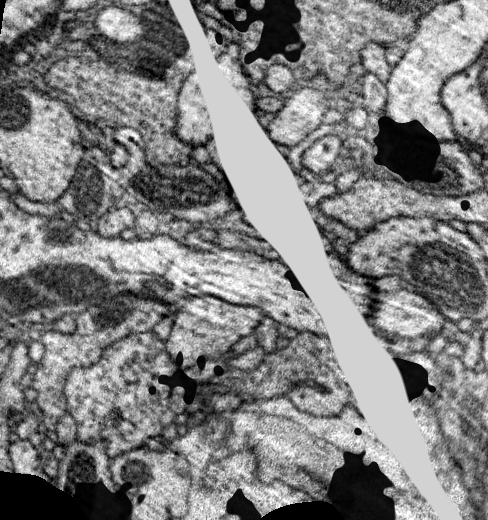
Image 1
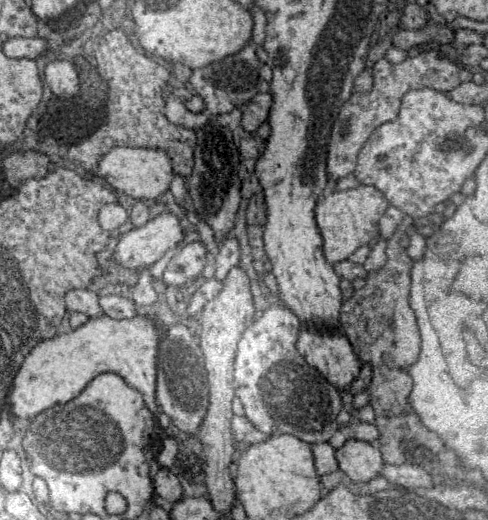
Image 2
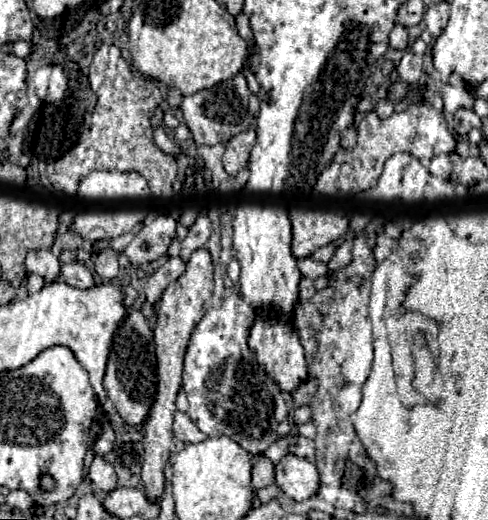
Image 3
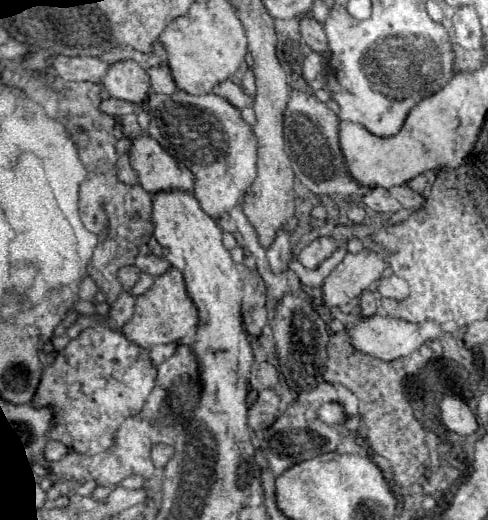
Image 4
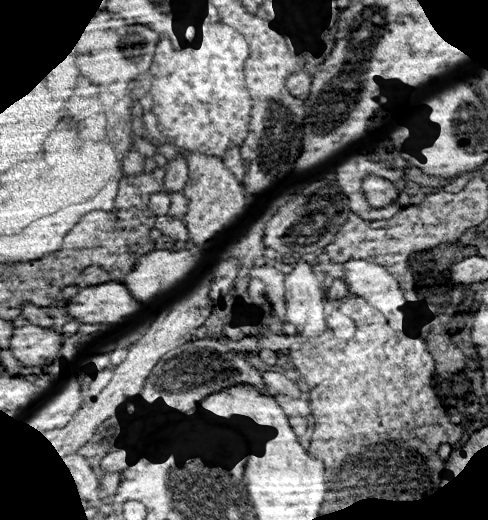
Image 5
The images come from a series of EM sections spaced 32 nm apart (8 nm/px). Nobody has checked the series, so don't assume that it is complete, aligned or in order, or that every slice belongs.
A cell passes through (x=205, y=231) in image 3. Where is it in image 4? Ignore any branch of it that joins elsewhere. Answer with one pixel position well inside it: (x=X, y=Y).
(x=277, y=253)

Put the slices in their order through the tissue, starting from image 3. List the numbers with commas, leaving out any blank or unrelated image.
3, 2, 1, 4, 5

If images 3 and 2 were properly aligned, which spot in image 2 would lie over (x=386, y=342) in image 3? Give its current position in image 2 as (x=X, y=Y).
(x=432, y=327)

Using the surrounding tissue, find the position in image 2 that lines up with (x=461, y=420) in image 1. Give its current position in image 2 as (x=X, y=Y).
(x=425, y=448)

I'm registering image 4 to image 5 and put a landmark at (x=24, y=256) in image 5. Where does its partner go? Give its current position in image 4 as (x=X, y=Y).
(x=64, y=145)

